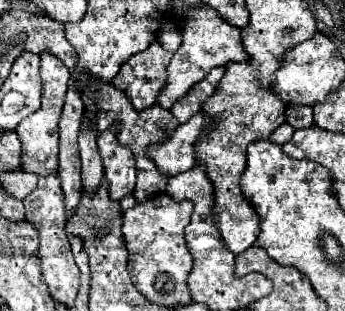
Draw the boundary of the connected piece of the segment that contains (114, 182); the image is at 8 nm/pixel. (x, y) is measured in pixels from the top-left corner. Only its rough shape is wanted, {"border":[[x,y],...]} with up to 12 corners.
{"border":[[118,124],[98,136],[110,196],[134,192],[134,154],[118,142]]}

